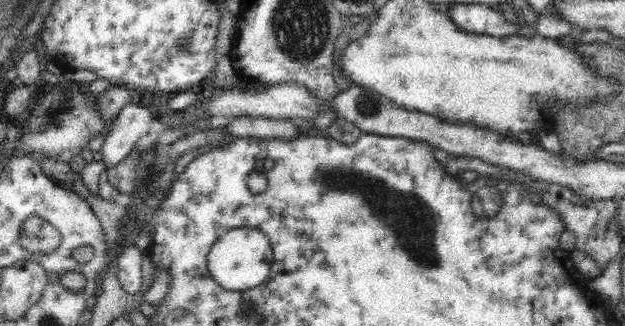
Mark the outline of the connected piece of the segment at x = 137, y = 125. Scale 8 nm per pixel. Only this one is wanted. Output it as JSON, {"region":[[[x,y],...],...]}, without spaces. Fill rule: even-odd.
{"region":[[[130,102],[120,109],[98,155],[107,169],[113,168],[133,152],[138,138],[148,134],[152,121],[151,112],[143,104]]]}

